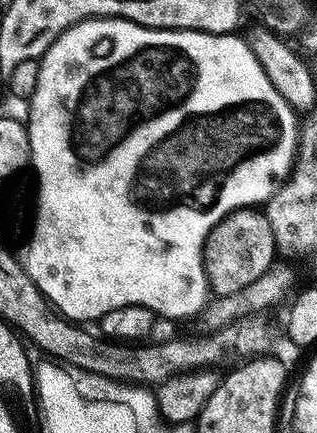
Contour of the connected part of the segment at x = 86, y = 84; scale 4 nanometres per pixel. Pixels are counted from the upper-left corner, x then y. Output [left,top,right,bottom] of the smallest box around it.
[24,18,300,322]

